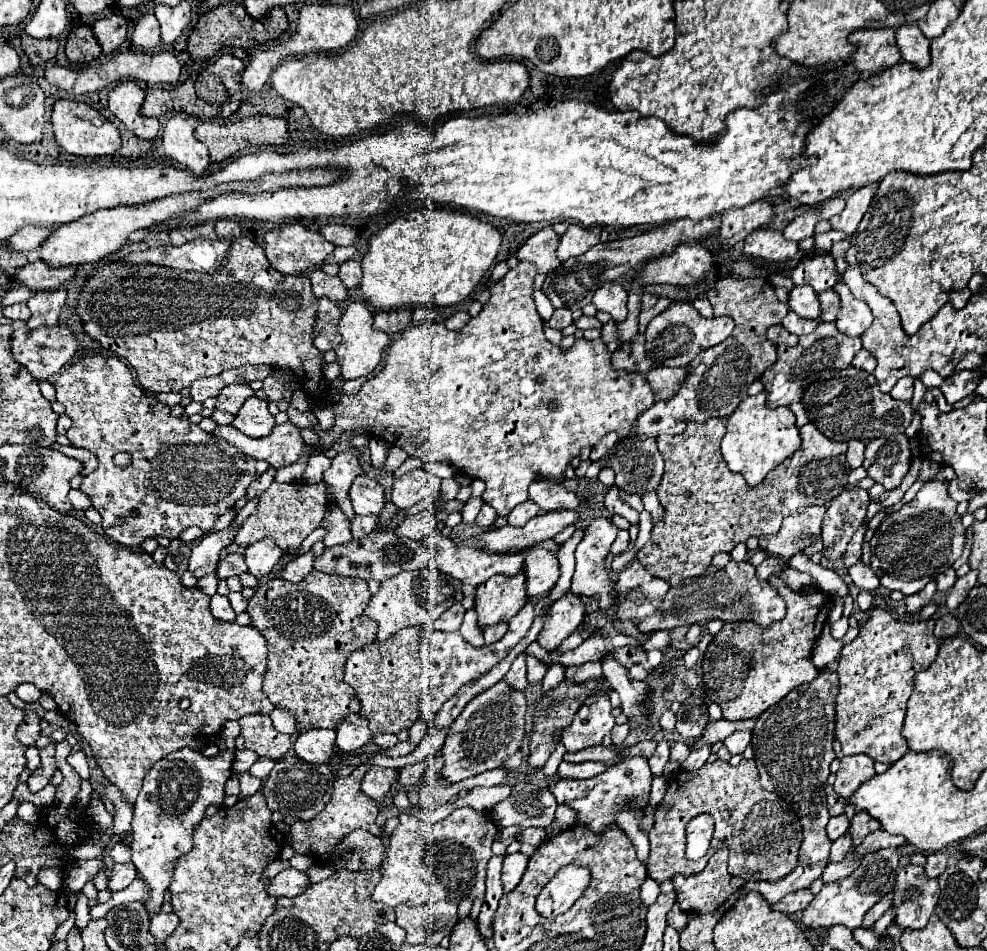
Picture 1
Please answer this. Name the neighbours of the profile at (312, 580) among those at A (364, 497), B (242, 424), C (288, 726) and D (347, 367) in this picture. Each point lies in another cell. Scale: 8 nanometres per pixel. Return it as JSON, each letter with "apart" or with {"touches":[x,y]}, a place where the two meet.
{"A":"apart","B":"apart","C":{"touches":[292,713]},"D":"apart"}

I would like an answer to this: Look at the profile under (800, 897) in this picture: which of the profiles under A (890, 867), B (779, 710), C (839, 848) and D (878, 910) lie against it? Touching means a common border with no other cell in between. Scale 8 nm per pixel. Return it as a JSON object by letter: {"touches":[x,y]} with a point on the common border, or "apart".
{"A":{"touches":[809,903]},"B":{"touches":[789,893]},"C":"apart","D":"apart"}

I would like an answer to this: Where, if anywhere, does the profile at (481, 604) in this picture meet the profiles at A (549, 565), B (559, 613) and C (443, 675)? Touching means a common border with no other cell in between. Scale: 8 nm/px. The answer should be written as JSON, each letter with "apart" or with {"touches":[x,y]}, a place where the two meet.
{"A":{"touches":[525,585]},"B":"apart","C":{"touches":[518,611]}}

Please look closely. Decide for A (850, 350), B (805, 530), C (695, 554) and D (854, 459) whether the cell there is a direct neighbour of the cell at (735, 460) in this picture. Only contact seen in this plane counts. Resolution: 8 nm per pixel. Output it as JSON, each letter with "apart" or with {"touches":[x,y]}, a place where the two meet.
{"A":{"touches":[771,407]},"B":"apart","C":{"touches":[767,473]},"D":"apart"}

